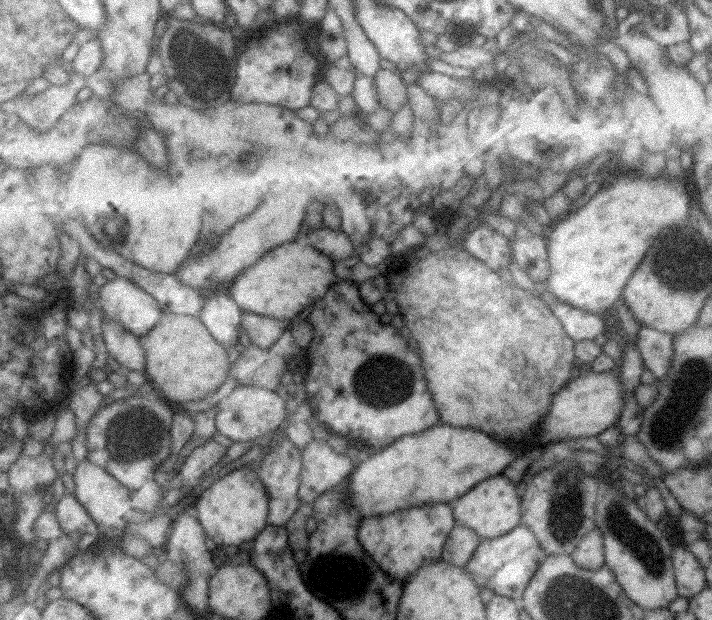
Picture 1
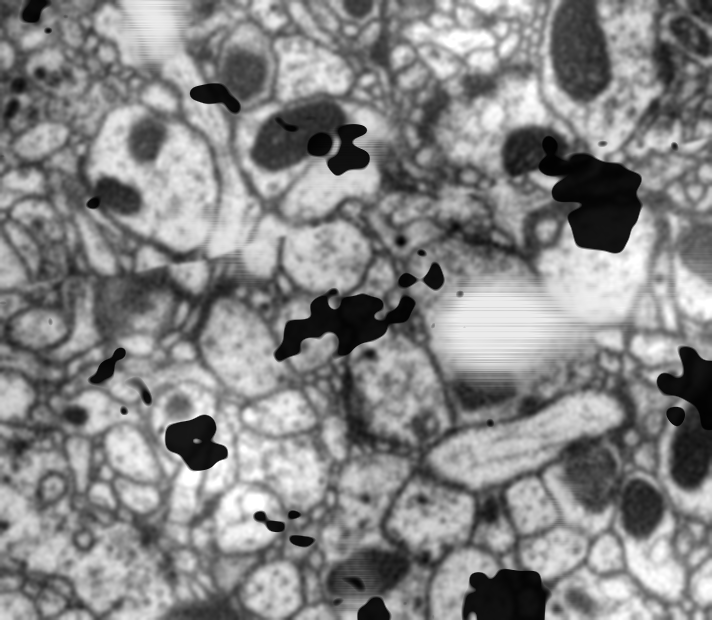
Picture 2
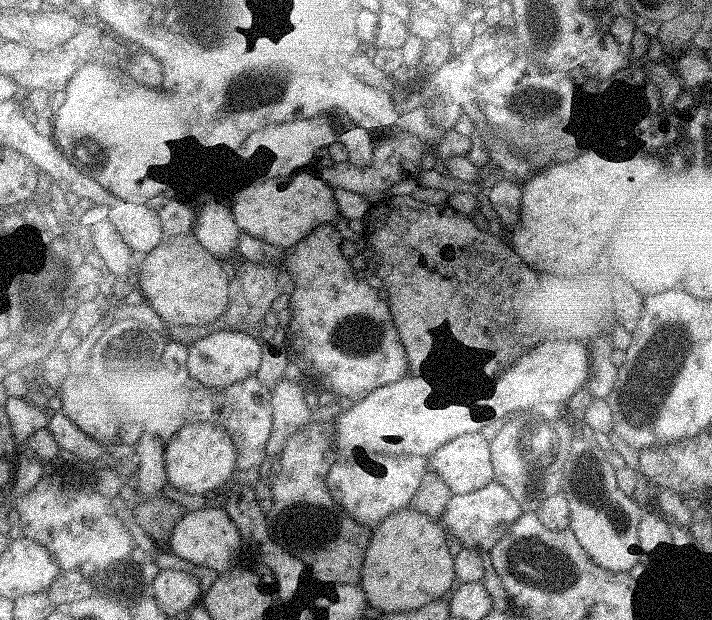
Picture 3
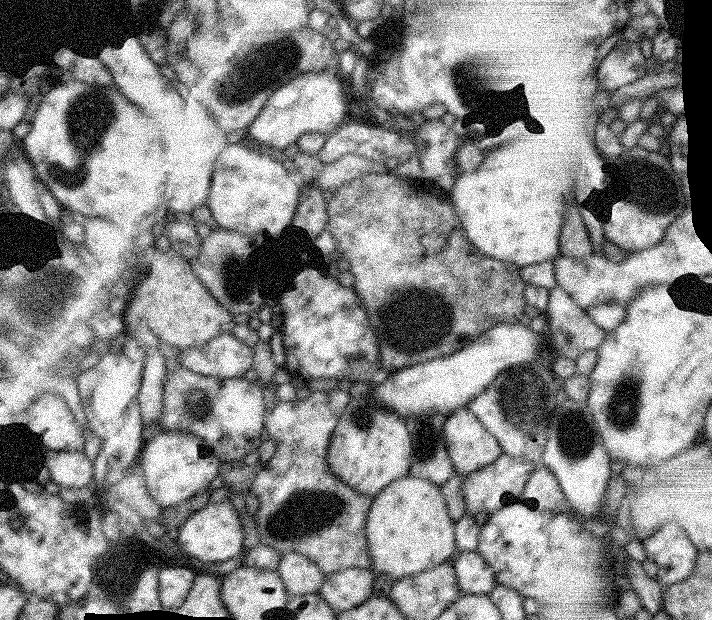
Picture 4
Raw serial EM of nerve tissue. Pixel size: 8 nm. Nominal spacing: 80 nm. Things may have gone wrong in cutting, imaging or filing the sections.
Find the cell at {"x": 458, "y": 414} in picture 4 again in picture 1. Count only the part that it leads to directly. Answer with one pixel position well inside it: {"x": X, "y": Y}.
{"x": 493, "y": 508}

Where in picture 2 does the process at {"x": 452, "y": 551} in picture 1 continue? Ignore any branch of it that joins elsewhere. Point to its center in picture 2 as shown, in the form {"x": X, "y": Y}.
{"x": 494, "y": 531}

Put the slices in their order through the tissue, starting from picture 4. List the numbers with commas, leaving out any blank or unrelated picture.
4, 2, 3, 1

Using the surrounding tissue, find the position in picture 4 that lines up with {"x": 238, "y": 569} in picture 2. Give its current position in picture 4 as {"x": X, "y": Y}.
{"x": 175, "y": 514}

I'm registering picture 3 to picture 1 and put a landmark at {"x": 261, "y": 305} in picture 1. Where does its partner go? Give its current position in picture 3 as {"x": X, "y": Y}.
{"x": 263, "y": 233}

